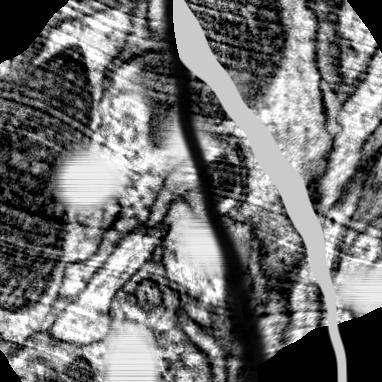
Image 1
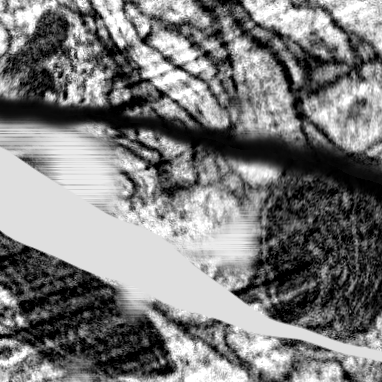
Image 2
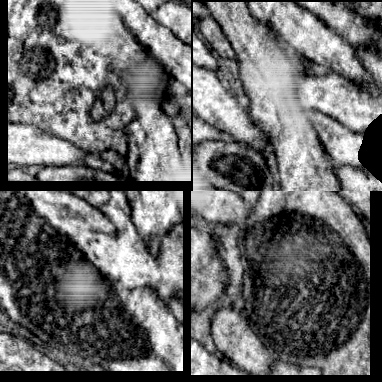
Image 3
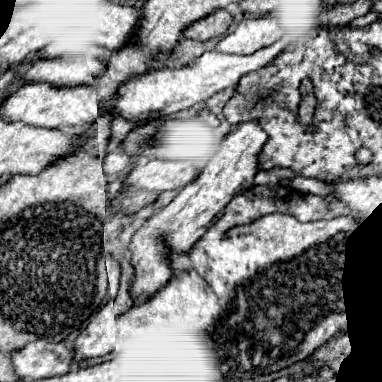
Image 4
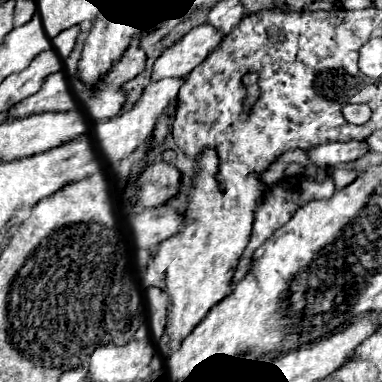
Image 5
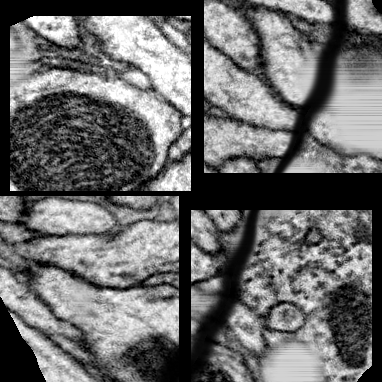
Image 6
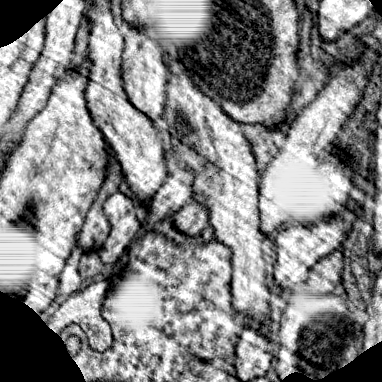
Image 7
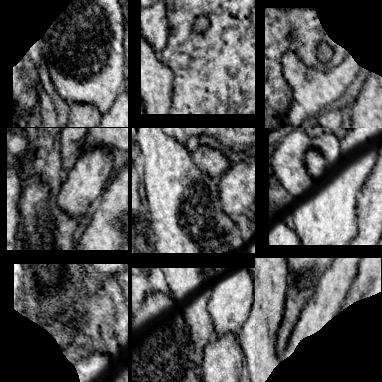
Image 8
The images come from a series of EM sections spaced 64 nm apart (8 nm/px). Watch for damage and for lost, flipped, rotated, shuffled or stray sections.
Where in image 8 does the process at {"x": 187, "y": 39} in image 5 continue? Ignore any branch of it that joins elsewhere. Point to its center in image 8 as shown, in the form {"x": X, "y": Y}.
{"x": 152, "y": 21}

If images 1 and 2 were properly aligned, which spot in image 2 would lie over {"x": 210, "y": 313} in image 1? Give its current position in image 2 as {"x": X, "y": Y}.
{"x": 131, "y": 100}

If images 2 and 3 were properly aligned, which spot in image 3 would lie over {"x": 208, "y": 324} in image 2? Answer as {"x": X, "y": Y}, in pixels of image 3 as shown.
{"x": 202, "y": 324}

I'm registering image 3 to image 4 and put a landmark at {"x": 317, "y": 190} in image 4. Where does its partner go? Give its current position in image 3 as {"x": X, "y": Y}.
{"x": 67, "y": 161}

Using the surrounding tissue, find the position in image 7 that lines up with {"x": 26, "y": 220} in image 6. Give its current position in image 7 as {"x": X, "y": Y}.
{"x": 130, "y": 18}

